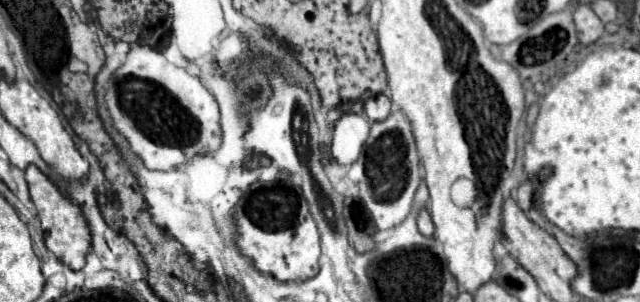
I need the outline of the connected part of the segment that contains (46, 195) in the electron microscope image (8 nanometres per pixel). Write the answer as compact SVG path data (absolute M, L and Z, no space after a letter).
M29 165L25 169L25 181L29 187L31 201L35 203L37 215L41 219L41 227L45 231L47 249L69 269L73 271L83 269L85 255L89 251L89 229L85 229L85 217L81 217L81 209L75 203L71 203L67 197L63 197L61 191L35 165Z

